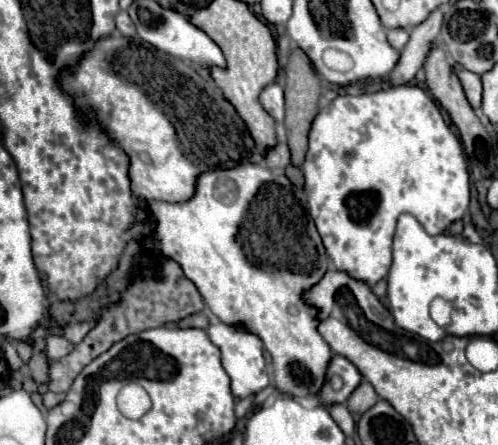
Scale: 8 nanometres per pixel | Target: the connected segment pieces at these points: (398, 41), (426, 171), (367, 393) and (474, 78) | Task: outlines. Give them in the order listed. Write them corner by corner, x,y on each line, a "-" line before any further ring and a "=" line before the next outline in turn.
405,28
387,30
387,40
389,40
389,44
391,44
395,50
403,50
405,44
409,42
409,30
405,30
=
393,86
391,90
381,90
375,94
361,94
361,96
337,96
333,102
329,102
313,120
311,132
309,132
309,150
307,150
307,158
301,166
303,174
305,174
305,192
307,192
309,214
321,234
323,246
325,246
329,263
336,270
349,272
353,278
359,278
363,282
367,282
369,286
375,286
381,278
387,276
389,266
391,266
391,242
393,242
393,232
395,232
395,224
399,214
409,212
413,214
423,228
429,234
441,234
445,232
455,220
461,220
461,216
469,210
469,170
467,170
467,160
461,148
459,138
451,132
451,128
445,124
437,104
419,88
419,86
=
363,380
363,382
355,388
355,392
349,396
349,400
347,400
345,404
347,404
349,412
353,414
353,418
359,420
359,416
361,416
363,412
367,412
367,408
371,408
377,400
379,400
379,396
375,394
373,386
371,386
367,380
=
461,70
459,80
463,84
463,90
465,90
465,96
467,96
471,108
473,110
481,108
481,78
469,70

